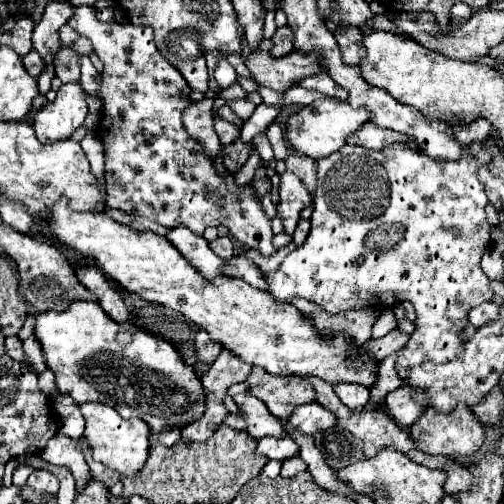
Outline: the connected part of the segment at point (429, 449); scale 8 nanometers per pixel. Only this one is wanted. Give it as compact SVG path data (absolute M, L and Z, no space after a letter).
M456 406L452 414L436 412L434 408L428 408L412 426L410 426L410 438L414 440L414 446L426 454L444 454L444 456L470 456L474 450L478 450L484 444L484 426L472 414L468 406Z

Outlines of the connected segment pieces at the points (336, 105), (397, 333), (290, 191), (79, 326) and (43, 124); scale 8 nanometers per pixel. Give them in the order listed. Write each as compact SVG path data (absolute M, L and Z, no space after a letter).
M330 98L330 100L304 106L300 112L292 114L286 124L286 138L294 152L318 160L340 150L346 144L346 134L352 134L354 130L358 130L362 122L368 122L366 110L354 110L348 102Z
M396 328L396 330L392 330L392 332L388 332L384 338L370 340L366 348L368 348L368 352L370 352L372 358L376 358L378 362L382 362L386 356L402 350L404 344L408 342L408 338L410 338L410 336L408 336L406 332L402 332L402 330Z
M284 172L280 176L280 204L278 204L278 218L282 218L284 234L292 236L300 212L312 204L308 190L304 188L302 180L298 180L292 172Z
M72 302L66 312L42 312L36 316L36 330L34 330L36 338L40 340L42 344L42 350L44 350L44 356L46 356L46 364L48 368L56 374L56 386L62 394L68 394L74 398L74 402L78 404L84 404L84 402L102 402L102 404L108 404L112 408L116 408L116 412L122 416L122 418L140 418L144 420L152 432L162 432L162 430L174 430L174 428L184 428L196 420L200 420L206 412L206 394L204 394L204 386L200 382L200 376L196 374L196 370L192 366L188 366L184 362L184 358L180 356L180 352L166 340L162 340L160 336L154 336L154 334L148 334L146 330L130 324L130 322L124 322L124 324L118 324L114 322L102 308L100 304L96 302Z
M78 82L62 84L54 102L38 110L34 118L34 134L42 142L68 140L76 128L84 124L88 106L84 102L84 90Z

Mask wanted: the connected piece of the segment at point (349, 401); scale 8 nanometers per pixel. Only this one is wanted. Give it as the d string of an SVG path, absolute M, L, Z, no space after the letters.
M336 384L334 392L342 400L342 404L346 404L350 410L364 406L368 400L368 388L362 384Z

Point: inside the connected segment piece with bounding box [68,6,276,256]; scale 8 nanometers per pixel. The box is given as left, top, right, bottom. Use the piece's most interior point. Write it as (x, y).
(153, 168)

